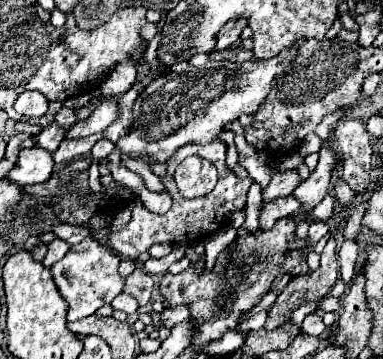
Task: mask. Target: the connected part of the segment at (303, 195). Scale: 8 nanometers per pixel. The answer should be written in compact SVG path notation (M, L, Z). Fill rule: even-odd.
M330 148L320 150L320 160L316 170L310 174L306 182L302 182L292 196L300 202L300 216L308 218L310 210L316 208L322 198L328 194L330 182L332 182L332 168L334 168L334 152Z

